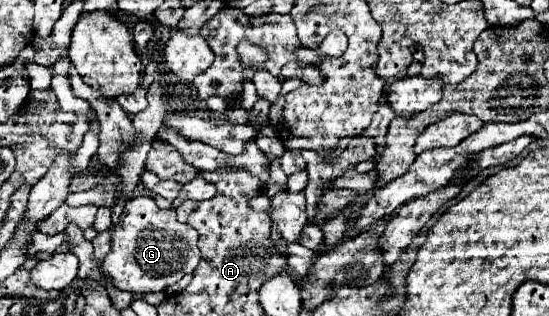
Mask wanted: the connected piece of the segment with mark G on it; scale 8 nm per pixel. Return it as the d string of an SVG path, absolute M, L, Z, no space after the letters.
M139 195L125 203L123 215L111 229L111 251L101 263L105 279L117 289L135 295L165 291L183 275L193 273L199 265L197 233L193 227L179 223L175 209L159 209L153 197Z

